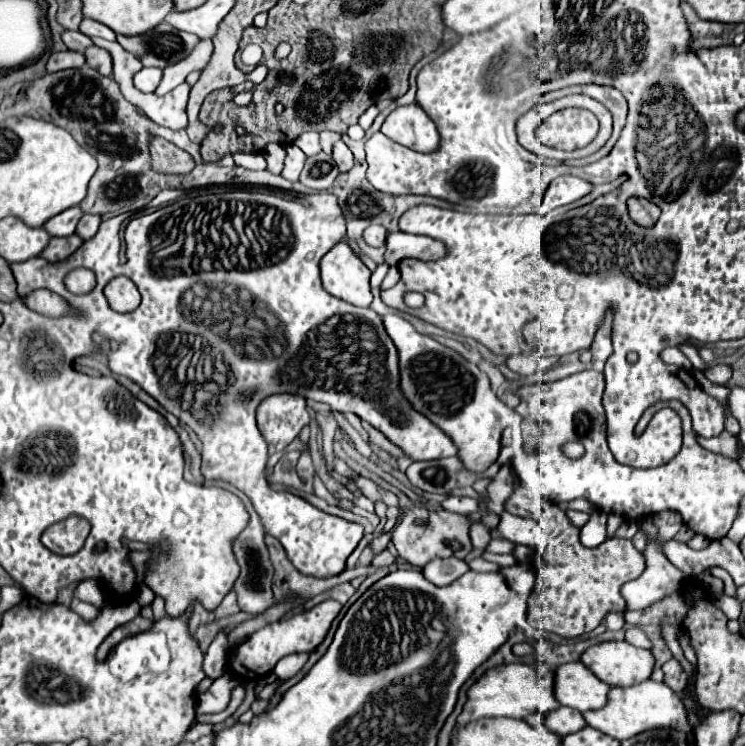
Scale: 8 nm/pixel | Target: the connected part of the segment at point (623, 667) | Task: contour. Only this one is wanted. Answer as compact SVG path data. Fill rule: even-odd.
M608 641L594 645L580 659L598 679L612 687L630 687L648 681L654 671L654 655L628 641Z

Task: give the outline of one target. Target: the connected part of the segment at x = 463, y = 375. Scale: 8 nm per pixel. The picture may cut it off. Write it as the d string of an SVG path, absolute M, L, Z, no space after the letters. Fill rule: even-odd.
M396 313L384 315L384 327L398 347L402 375L400 385L404 395L412 401L414 409L454 437L454 443L458 443L458 457L468 469L474 469L474 473L486 471L492 463L496 463L500 453L500 409L504 409L504 403L490 389L484 371L474 363L460 359L454 349L418 333L412 323Z

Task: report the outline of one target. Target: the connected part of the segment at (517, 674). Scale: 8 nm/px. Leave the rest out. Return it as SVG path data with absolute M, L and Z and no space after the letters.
M508 663L488 669L470 689L468 701L458 715L456 727L464 727L484 717L514 717L528 721L534 713L550 713L556 711L560 703L554 699L554 671L548 669L546 677L542 677L534 665L528 663Z

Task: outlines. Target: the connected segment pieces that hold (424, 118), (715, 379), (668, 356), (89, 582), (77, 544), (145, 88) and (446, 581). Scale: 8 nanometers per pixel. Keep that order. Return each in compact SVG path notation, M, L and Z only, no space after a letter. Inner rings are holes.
M416 103L394 109L386 117L382 133L408 149L422 153L436 151L440 145L440 133L434 121Z
M714 365L714 367L706 369L706 377L708 377L712 383L724 385L724 383L728 381L728 365Z
M666 347L666 349L662 351L662 359L664 359L666 363L678 365L678 367L690 371L690 361L688 361L688 357L686 357L680 349L676 349L676 347Z
M84 579L74 589L74 599L80 599L80 601L86 601L86 603L102 607L106 603L106 593L104 593L104 589L102 589L98 579Z
M70 517L68 521L62 521L48 529L50 529L50 551L56 555L72 555L74 551L82 549L90 525L80 517Z
M144 67L142 71L138 71L134 75L134 85L142 93L154 93L156 87L158 87L158 83L160 83L160 77L162 77L160 69L156 69L156 67Z
M438 559L438 561L430 561L426 567L422 567L424 577L438 587L450 585L466 571L468 571L468 565L462 559Z

